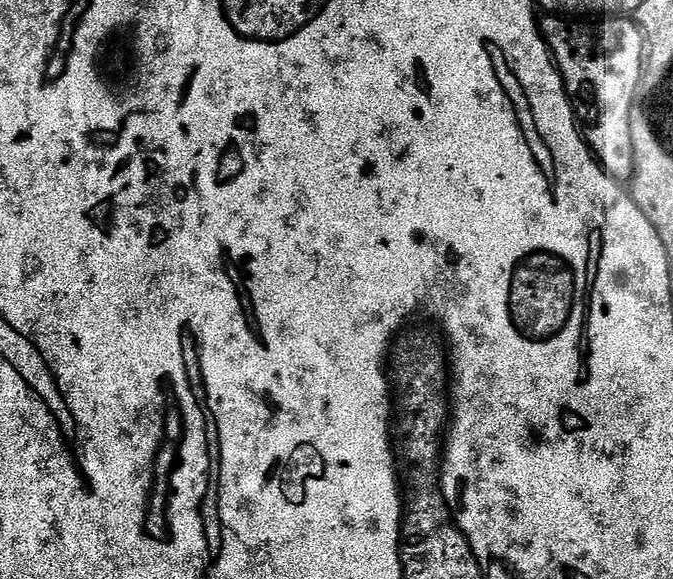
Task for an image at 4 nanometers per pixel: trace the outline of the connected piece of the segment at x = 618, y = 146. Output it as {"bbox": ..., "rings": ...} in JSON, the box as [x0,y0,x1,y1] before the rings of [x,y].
{"bbox":[538,14,646,182],"rings":[[[544,14],[539,17],[538,27],[552,58],[564,79],[564,89],[576,109],[576,119],[582,125],[584,139],[592,149],[604,171],[621,182],[631,181],[636,170],[634,142],[630,132],[630,110],[636,100],[636,92],[644,79],[646,45],[644,31],[632,18],[600,18],[597,24],[575,24],[575,19],[560,14]]]}

